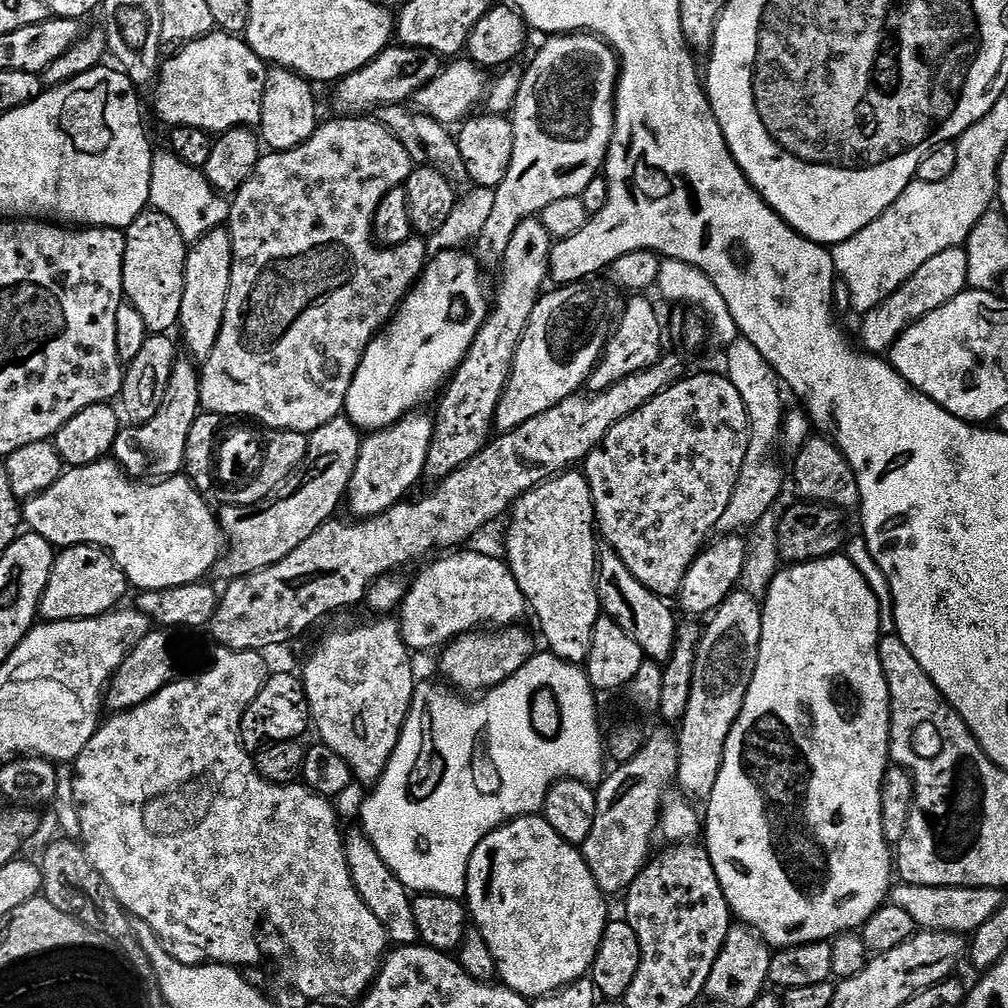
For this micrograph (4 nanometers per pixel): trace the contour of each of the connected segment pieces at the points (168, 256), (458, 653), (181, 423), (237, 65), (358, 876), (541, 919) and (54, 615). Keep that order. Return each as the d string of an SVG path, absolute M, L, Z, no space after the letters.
M146 210L126 229L122 282L124 300L142 314L149 333L168 334L179 325L189 245L166 214Z
M512 626L507 630L497 631L500 632L497 636L483 636L485 633L477 630L467 636L457 637L439 653L440 672L445 676L443 679L457 693L483 694L506 682L506 678L518 674L518 670L522 670L529 658L538 652L537 637L532 637L526 629L520 627L524 626Z
M188 358L177 359L170 386L166 386L166 400L162 402L158 414L137 428L121 427L111 455L136 482L159 482L179 476L184 471L186 438L190 438L190 426L194 426L201 411L200 372L197 365Z
M240 38L195 40L163 61L154 81L156 112L172 128L197 128L209 134L259 125L266 65Z
M349 831L345 835L344 849L348 865L352 868L354 884L362 902L366 902L366 906L370 906L374 918L378 918L378 922L382 922L388 939L393 945L419 945L421 938L418 934L418 922L414 922L413 897L410 895L408 887L396 877L394 870L390 870L390 866L386 866L386 862L382 862L382 854L378 854L378 850L374 850L374 846L363 831L355 831L352 833Z
M540 814L519 816L517 820L509 820L501 828L496 828L486 838L482 838L478 850L474 850L474 854L470 858L466 907L475 927L482 934L482 938L486 938L486 946L490 946L490 954L494 954L496 971L499 979L501 981L504 979L504 988L509 992L515 992L517 996L529 998L549 996L552 992L559 992L567 984L574 983L575 980L585 979L591 973L592 963L598 954L598 946L602 942L602 934L610 919L607 903L609 904L609 901L601 892L598 882L594 882L594 874L590 874L590 870L586 866L583 851L577 845L566 843L554 830L554 826L550 826Z
M79 544L65 548L57 555L50 582L40 599L39 619L44 622L66 622L67 620L89 620L113 611L130 585L122 569L113 562L102 548L91 544Z

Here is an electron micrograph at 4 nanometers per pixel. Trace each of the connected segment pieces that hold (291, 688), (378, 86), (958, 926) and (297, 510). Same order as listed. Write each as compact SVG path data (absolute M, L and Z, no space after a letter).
M273 671L265 680L258 698L250 702L240 723L240 741L249 754L261 752L272 744L287 740L300 740L303 732L309 731L312 724L312 711L306 698L304 681L299 675Z
M389 46L378 58L362 66L362 70L350 74L331 89L332 108L336 111L333 113L340 118L360 118L372 114L375 108L383 110L403 105L411 101L412 95L422 90L422 86L434 82L437 71L438 62L431 52Z
M903 882L897 883L895 887L891 889L890 900L893 905L902 910L906 910L906 914L910 914L910 918L914 918L917 929L927 930L929 932L955 932L957 934L965 934L964 932L969 932L969 934L975 933L978 929L983 926L983 924L988 923L993 916L996 915L997 910L999 910L1002 903L1002 892L999 888L963 888L962 886L918 886L917 884L906 884Z
M341 414L326 422L308 436L308 449L304 461L280 487L277 496L270 495L257 504L233 503L232 508L219 509L220 531L232 543L232 553L227 553L226 564L240 570L269 568L286 554L298 550L314 530L337 515L336 507L345 503L350 478L358 462L362 432Z

